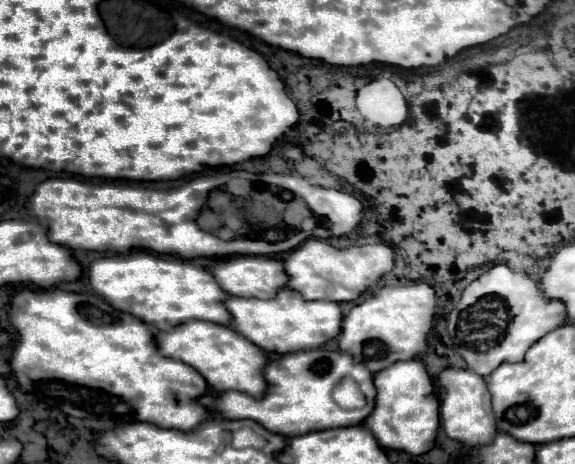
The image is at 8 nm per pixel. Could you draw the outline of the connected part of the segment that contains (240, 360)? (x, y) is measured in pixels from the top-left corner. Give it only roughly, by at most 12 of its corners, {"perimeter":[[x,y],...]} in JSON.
{"perimeter":[[192,320],[158,332],[168,358],[216,392],[262,398],[262,348],[232,326]]}

